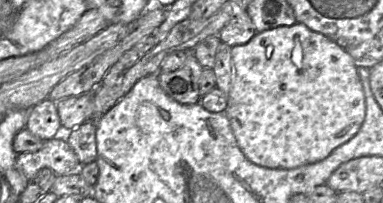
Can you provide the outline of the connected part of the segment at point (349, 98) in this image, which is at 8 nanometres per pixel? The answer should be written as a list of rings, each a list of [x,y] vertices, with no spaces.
[[[298,22],[291,26],[279,26],[257,32],[246,44],[232,46],[231,57],[233,66],[232,82],[225,113],[239,149],[251,163],[268,169],[294,169],[312,164],[325,159],[334,149],[349,141],[359,131],[365,118],[366,106],[357,66],[353,58],[345,50],[323,34],[312,31],[303,23]]]

